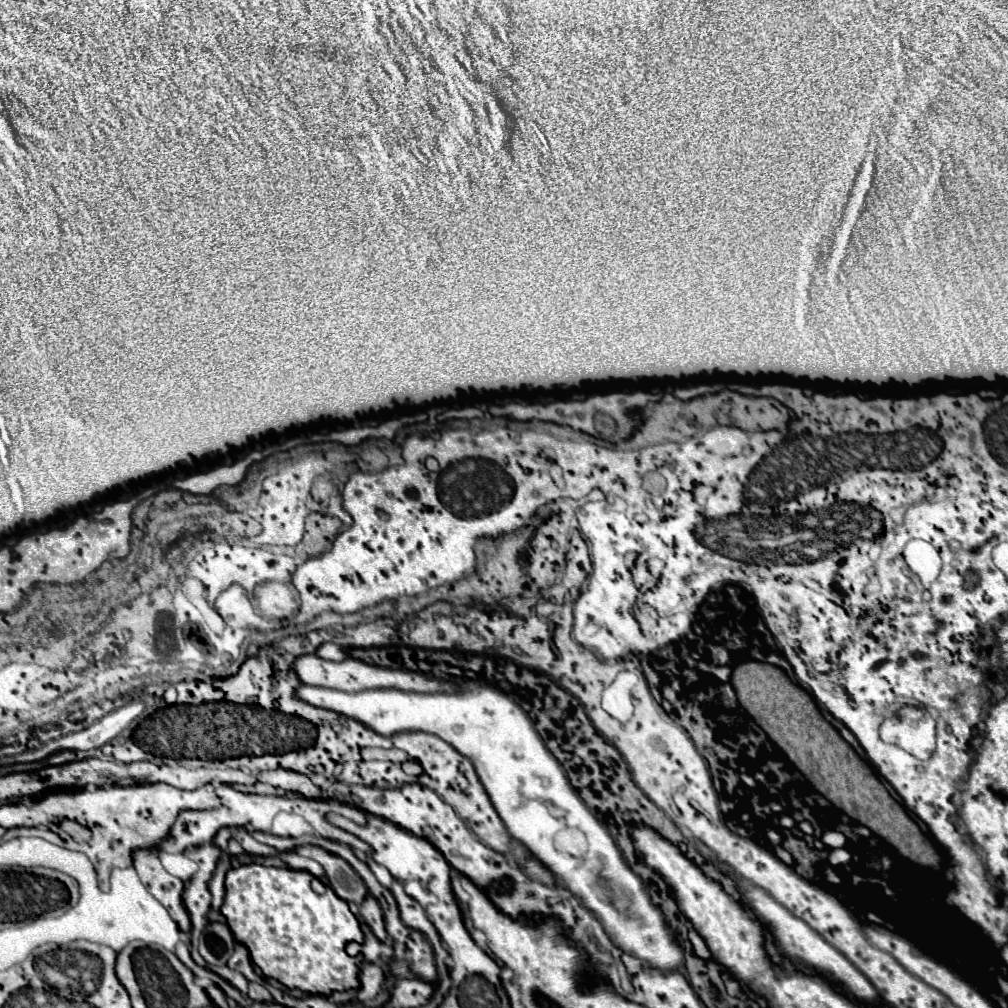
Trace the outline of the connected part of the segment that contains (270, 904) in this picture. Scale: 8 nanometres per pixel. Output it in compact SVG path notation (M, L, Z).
M246 864L228 870L226 874L226 896L222 904L222 914L226 916L228 926L232 928L236 940L250 950L252 962L264 972L264 976L276 978L286 988L298 988L308 994L330 996L334 990L350 990L360 988L358 972L362 964L362 954L348 956L346 944L348 942L364 942L364 932L360 922L350 912L348 902L338 898L332 888L326 888L324 894L316 894L310 888L312 874L300 870L274 870L274 866L262 864Z

